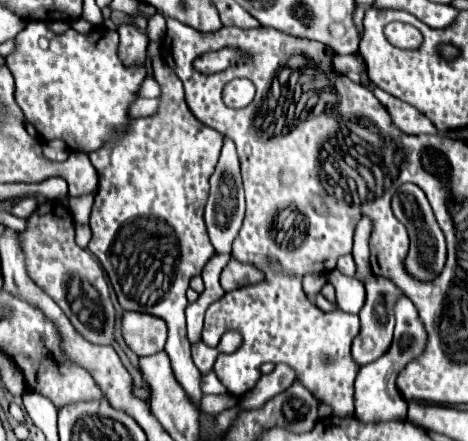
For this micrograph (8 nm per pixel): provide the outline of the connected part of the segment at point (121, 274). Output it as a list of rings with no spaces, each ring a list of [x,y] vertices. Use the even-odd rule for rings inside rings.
[[[163,57],[152,58],[152,76],[160,86],[158,100],[170,100],[170,104],[166,102],[160,104],[160,108],[170,108],[170,118],[160,114],[148,116],[146,120],[152,120],[152,126],[150,128],[144,126],[144,132],[136,132],[134,136],[138,140],[128,142],[130,158],[118,160],[110,156],[108,160],[100,160],[98,152],[90,152],[90,160],[100,174],[100,188],[94,198],[94,206],[90,214],[92,240],[88,244],[88,250],[100,260],[102,268],[108,272],[112,288],[124,310],[148,312],[160,316],[168,324],[170,340],[166,340],[166,354],[170,356],[176,380],[182,384],[182,388],[192,398],[192,402],[198,404],[202,398],[200,370],[194,366],[190,356],[184,310],[188,304],[186,290],[190,278],[200,276],[206,262],[216,254],[216,250],[208,240],[202,214],[204,214],[204,200],[208,200],[208,180],[220,156],[224,138],[220,132],[208,128],[206,124],[200,124],[200,120],[194,118],[194,114],[190,112],[184,100],[184,88],[180,78],[170,70]]]

